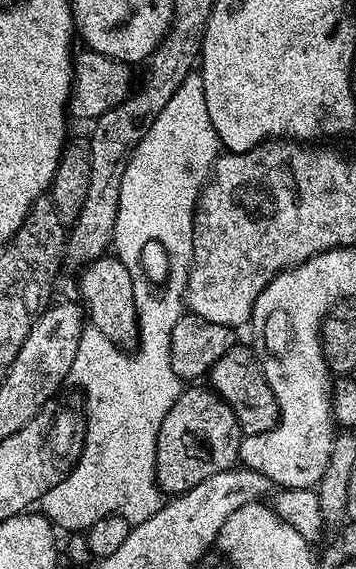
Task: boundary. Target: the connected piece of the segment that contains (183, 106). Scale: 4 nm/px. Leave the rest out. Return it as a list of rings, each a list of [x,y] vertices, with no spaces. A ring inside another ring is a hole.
[[[200,74],[188,75],[179,89],[163,105],[163,113],[155,117],[155,125],[134,149],[127,173],[123,173],[123,185],[119,189],[119,217],[115,217],[115,233],[112,250],[121,264],[137,269],[141,254],[148,243],[158,243],[169,254],[169,287],[156,291],[147,280],[134,278],[133,296],[137,310],[137,329],[139,342],[136,344],[137,356],[128,355],[128,350],[112,343],[98,327],[86,326],[79,337],[79,350],[75,352],[72,378],[81,379],[85,390],[85,415],[89,418],[89,428],[83,431],[83,446],[73,470],[58,481],[46,493],[39,504],[46,519],[54,525],[60,523],[82,523],[88,525],[108,515],[118,515],[131,525],[147,521],[163,505],[163,492],[157,485],[157,438],[159,425],[167,417],[167,409],[179,398],[183,381],[171,369],[171,329],[183,314],[185,282],[189,279],[189,266],[193,263],[193,225],[197,198],[205,186],[222,150],[221,140],[207,117],[207,101],[203,97],[203,81]]]

